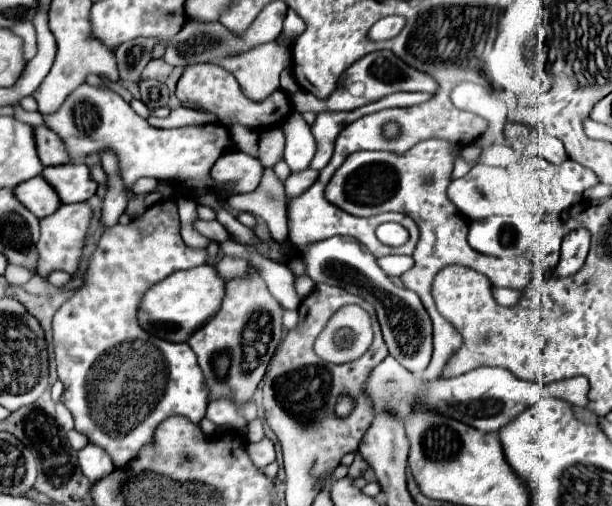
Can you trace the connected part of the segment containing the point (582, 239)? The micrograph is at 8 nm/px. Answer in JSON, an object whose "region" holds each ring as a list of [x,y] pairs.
{"region":[[[575,229],[565,237],[569,237],[569,239],[562,241],[559,263],[553,269],[555,277],[565,277],[565,275],[577,273],[589,253],[589,231],[587,229]]]}

